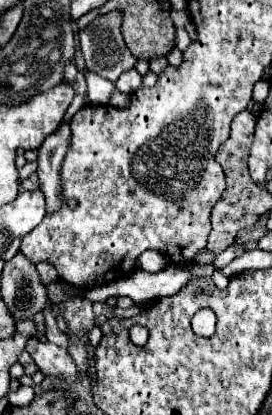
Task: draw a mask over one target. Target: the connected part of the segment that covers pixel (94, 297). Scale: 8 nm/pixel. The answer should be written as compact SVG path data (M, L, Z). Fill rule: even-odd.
M193 263L191 271L175 267L175 265L169 265L167 269L159 273L147 273L143 269L135 269L133 275L129 277L125 275L121 279L111 281L109 285L89 289L83 295L89 301L101 301L101 303L113 295L127 295L135 303L149 303L165 295L175 295L195 277L213 277L215 271L217 267L213 267L213 263L207 263L207 265Z

